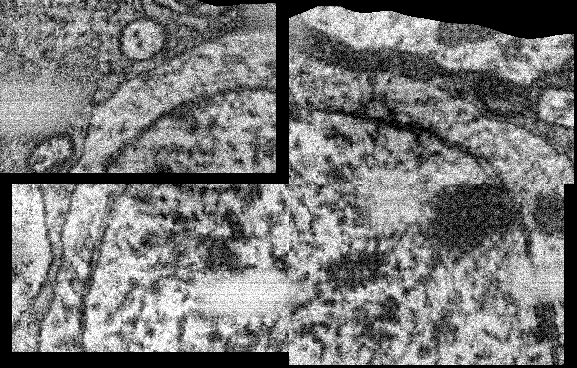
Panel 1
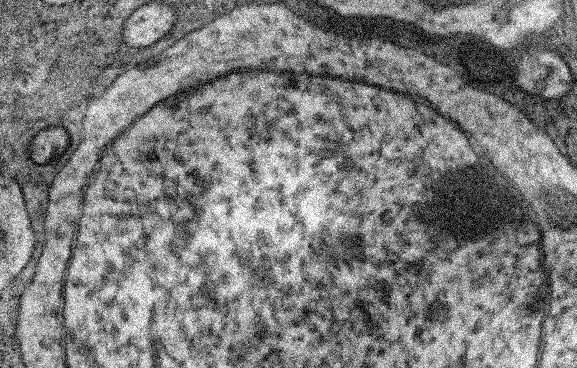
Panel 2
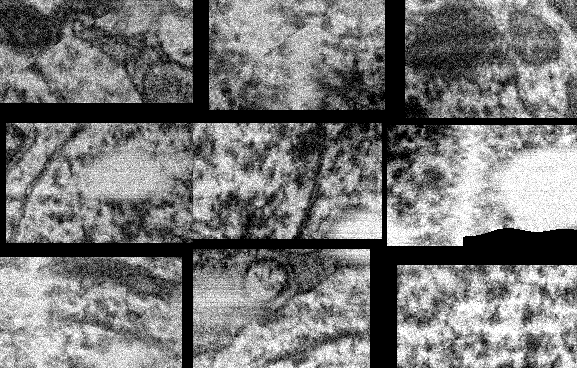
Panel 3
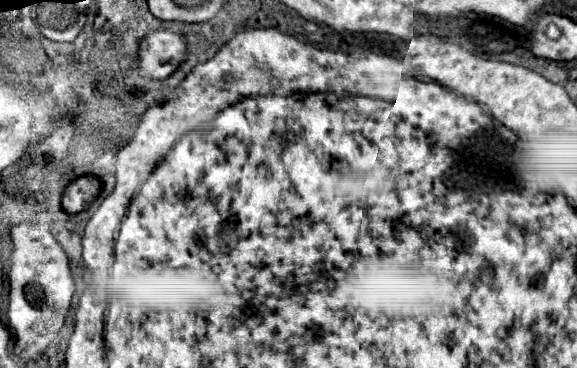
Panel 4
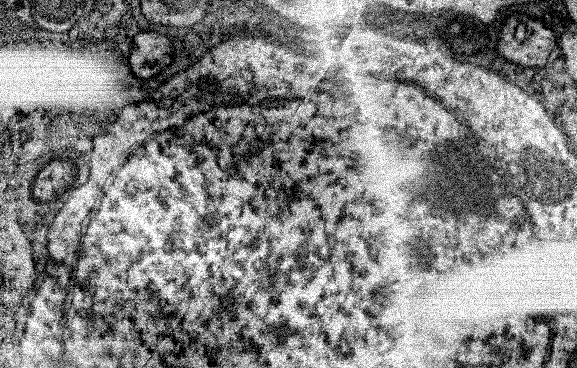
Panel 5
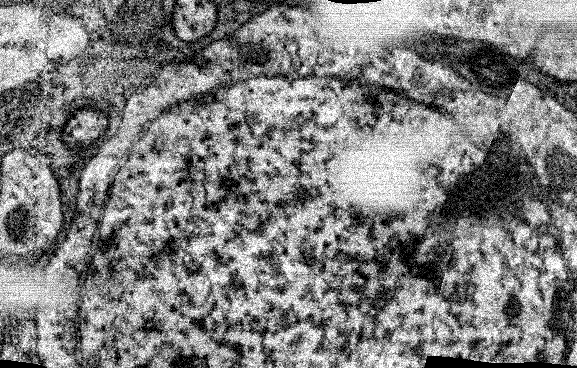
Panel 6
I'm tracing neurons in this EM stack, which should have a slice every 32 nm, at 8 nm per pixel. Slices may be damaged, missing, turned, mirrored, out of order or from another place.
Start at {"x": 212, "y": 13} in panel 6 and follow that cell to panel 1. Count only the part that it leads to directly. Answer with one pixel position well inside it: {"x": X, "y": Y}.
{"x": 141, "y": 40}

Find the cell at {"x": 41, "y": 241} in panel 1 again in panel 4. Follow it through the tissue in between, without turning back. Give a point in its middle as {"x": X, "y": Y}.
{"x": 43, "y": 288}

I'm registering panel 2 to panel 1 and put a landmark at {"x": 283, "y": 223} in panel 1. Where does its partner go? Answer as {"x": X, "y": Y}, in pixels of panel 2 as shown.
{"x": 242, "y": 206}

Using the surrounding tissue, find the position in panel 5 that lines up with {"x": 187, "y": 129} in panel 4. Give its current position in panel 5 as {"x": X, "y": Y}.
{"x": 157, "y": 131}

